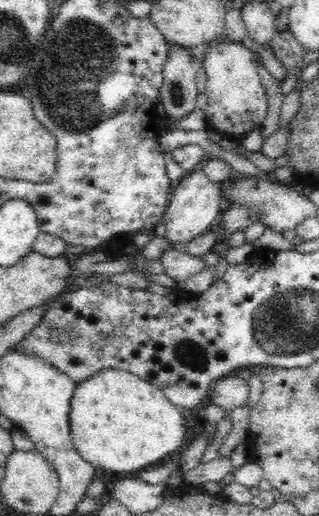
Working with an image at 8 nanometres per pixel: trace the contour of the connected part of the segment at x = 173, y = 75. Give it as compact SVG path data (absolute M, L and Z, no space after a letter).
M169 44L167 60L162 68L164 79L160 100L165 105L165 114L161 116L161 130L168 130L171 121L196 108L197 74L202 61L194 58L189 50L181 45Z

